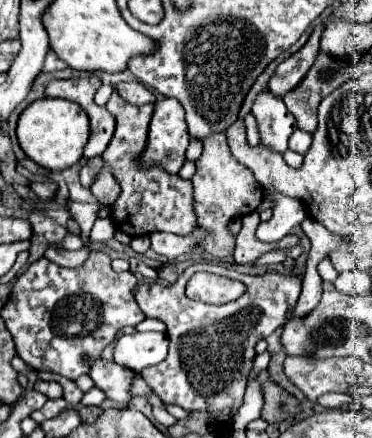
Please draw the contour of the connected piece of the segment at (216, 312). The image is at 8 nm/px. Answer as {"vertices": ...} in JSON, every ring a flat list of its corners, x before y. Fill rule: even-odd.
{"vertices":[[196,263,190,265,172,285,144,283,136,289,136,303,146,317,160,319,166,325,166,335,170,341,168,357,152,367,140,371,144,381,158,393,164,403,180,405,186,411,210,411,220,421,230,421,238,407,242,405,248,373,254,365,254,345,268,337,272,331,282,327,302,289,300,275,242,275,234,269,214,265,214,263],[208,271,214,275,230,277,242,281,248,289,246,293,226,305,208,305,194,299,188,299,184,287,188,279,198,273]]}

